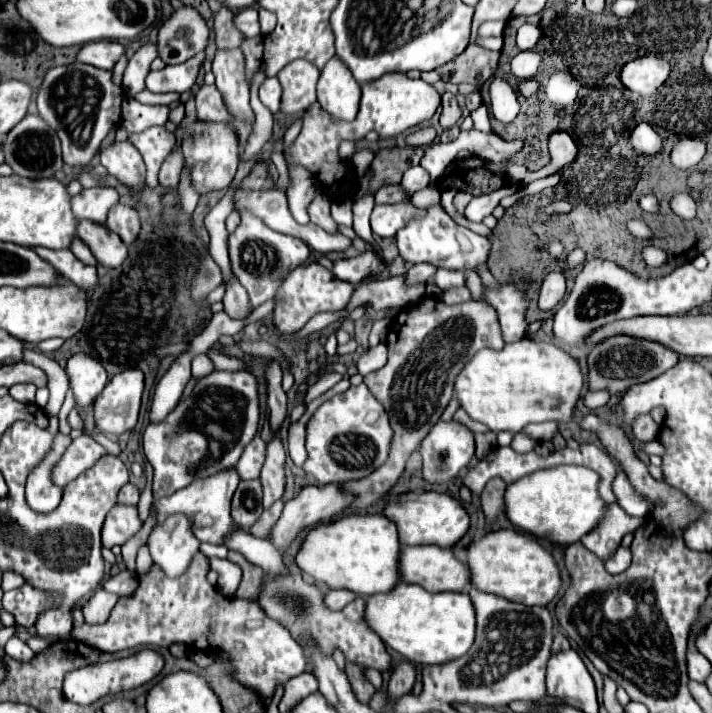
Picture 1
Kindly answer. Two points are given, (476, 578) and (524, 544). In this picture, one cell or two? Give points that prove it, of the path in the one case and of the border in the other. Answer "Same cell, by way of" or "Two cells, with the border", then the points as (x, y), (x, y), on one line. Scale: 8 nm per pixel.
Same cell, by way of (505, 560)

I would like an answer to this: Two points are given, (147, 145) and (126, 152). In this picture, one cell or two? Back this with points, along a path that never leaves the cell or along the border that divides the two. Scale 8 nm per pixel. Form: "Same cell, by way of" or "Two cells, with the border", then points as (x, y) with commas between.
Two cells, with the border (129, 139), (133, 146), (141, 153), (146, 166), (144, 187)

